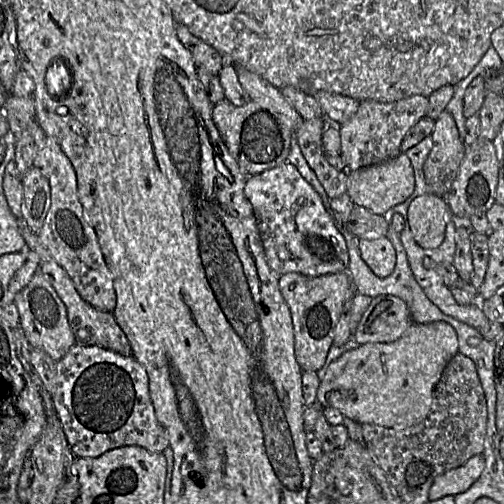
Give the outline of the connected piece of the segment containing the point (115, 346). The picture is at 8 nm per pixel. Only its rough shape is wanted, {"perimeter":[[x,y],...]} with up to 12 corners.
{"perimeter":[[23,217],[17,225],[38,271],[67,309],[74,345],[131,356],[110,312],[84,301]]}

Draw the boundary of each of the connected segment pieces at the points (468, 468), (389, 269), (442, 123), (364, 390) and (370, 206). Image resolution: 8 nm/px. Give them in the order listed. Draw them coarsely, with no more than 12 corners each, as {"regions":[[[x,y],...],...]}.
{"regions":[[[483,455],[439,475],[429,500],[465,492],[480,477]],[[387,236],[361,239],[361,258],[376,276],[385,278],[396,265]],[[453,116],[434,123],[423,164],[429,194],[445,198],[467,153]],[[445,321],[347,350],[317,402],[358,423],[429,414],[459,352]],[[405,153],[348,172],[355,206],[384,215],[405,201],[415,175]]]}

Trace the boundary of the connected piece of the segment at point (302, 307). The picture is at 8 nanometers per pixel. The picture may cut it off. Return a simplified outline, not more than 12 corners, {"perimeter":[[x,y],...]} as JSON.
{"perimeter":[[347,271],[278,281],[291,313],[296,361],[316,372],[334,344]]}

